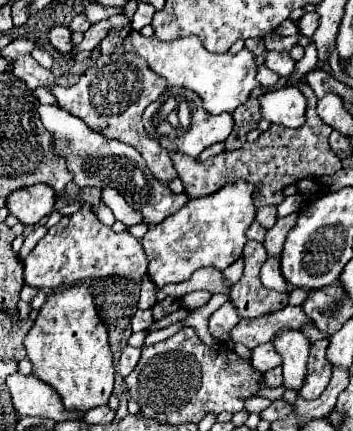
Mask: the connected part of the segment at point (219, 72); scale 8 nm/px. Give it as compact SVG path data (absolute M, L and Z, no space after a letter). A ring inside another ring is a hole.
M132 31L128 35L128 39L124 41L124 49L136 51L140 57L144 57L148 61L148 65L152 67L152 71L156 71L160 77L164 77L170 87L186 87L186 89L196 91L204 101L204 109L212 115L232 113L236 107L246 103L252 89L258 87L256 57L248 49L242 49L236 55L210 53L204 49L204 45L198 37L160 41L156 37L144 37L138 31Z

